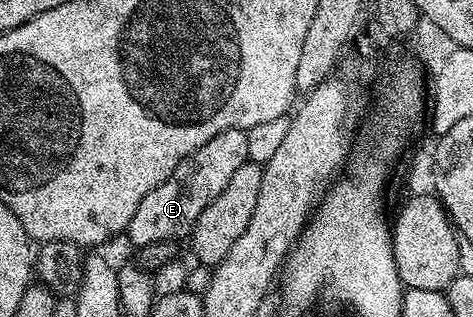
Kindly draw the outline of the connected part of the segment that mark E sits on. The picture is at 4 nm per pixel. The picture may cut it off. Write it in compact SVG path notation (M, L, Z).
M225 130L212 136L208 144L188 155L176 168L176 172L164 180L164 184L152 188L152 192L140 200L136 216L132 216L125 229L125 233L130 234L131 247L185 239L194 229L200 212L204 212L204 208L208 208L208 204L212 204L212 200L216 200L224 188L228 188L236 168L249 161L247 131Z

